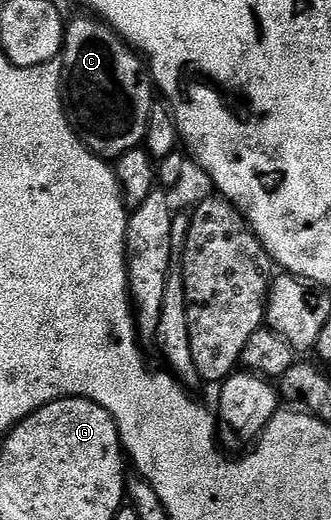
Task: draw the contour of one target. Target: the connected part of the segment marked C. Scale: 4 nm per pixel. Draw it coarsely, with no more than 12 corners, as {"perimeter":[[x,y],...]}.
{"perimeter":[[99,18],[64,26],[60,93],[84,147],[144,146],[154,83]]}

